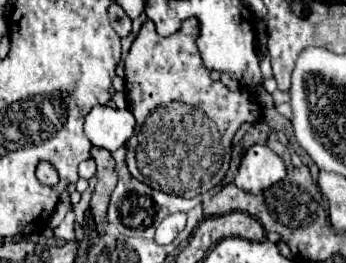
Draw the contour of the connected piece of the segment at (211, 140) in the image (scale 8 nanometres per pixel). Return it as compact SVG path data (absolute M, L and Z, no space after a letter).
M190 18L190 22L184 24L174 36L164 38L164 36L160 36L160 34L156 32L154 22L152 22L152 20L146 20L146 22L142 24L142 28L140 28L136 40L132 42L132 48L130 48L130 54L128 54L128 58L126 58L126 66L124 66L124 70L126 70L126 78L124 78L124 80L126 80L126 90L124 90L124 92L126 92L128 108L130 108L132 114L136 116L136 130L134 130L132 138L126 142L126 150L128 150L128 154L126 154L126 164L128 164L128 170L130 170L130 174L132 174L136 180L148 182L148 186L152 186L154 190L164 190L164 192L168 192L168 194L180 194L180 196L184 196L184 198L194 198L194 196L198 196L198 194L206 194L206 192L210 192L212 188L216 188L216 186L222 182L222 178L224 178L224 174L228 172L228 166L230 166L230 142L232 142L232 134L236 134L236 130L238 130L244 122L258 122L258 120L262 118L262 106L258 104L256 96L254 96L252 92L248 92L248 88L240 86L238 90L228 90L220 80L218 80L218 82L212 82L212 78L210 78L210 74L208 74L208 70L206 70L206 66L204 66L204 62L202 62L202 58L200 58L198 46L196 46L198 30L200 30L198 20L196 20L196 18Z

